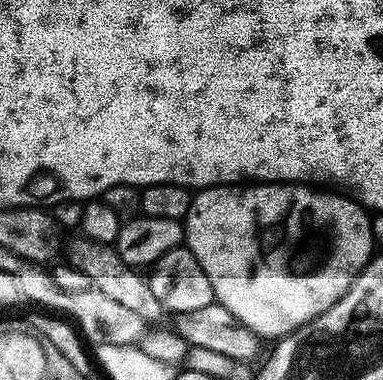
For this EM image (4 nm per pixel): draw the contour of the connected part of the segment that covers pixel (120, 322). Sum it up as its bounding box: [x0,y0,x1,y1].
[20,273,149,346]

